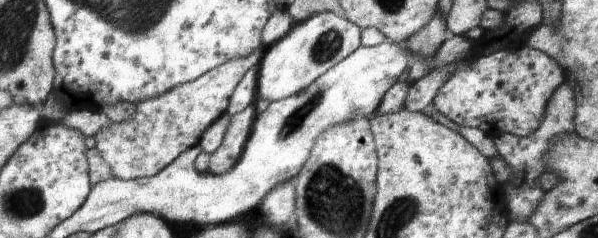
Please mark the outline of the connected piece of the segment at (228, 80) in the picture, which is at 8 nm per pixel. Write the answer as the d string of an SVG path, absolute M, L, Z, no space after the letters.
M260 46L249 56L220 64L197 80L176 85L159 98L139 102L135 114L126 122L111 121L105 132L95 136L95 146L112 169L113 177L123 180L151 178L184 154L187 148L197 150L205 130L226 112L235 87L247 70L259 67L265 51Z

